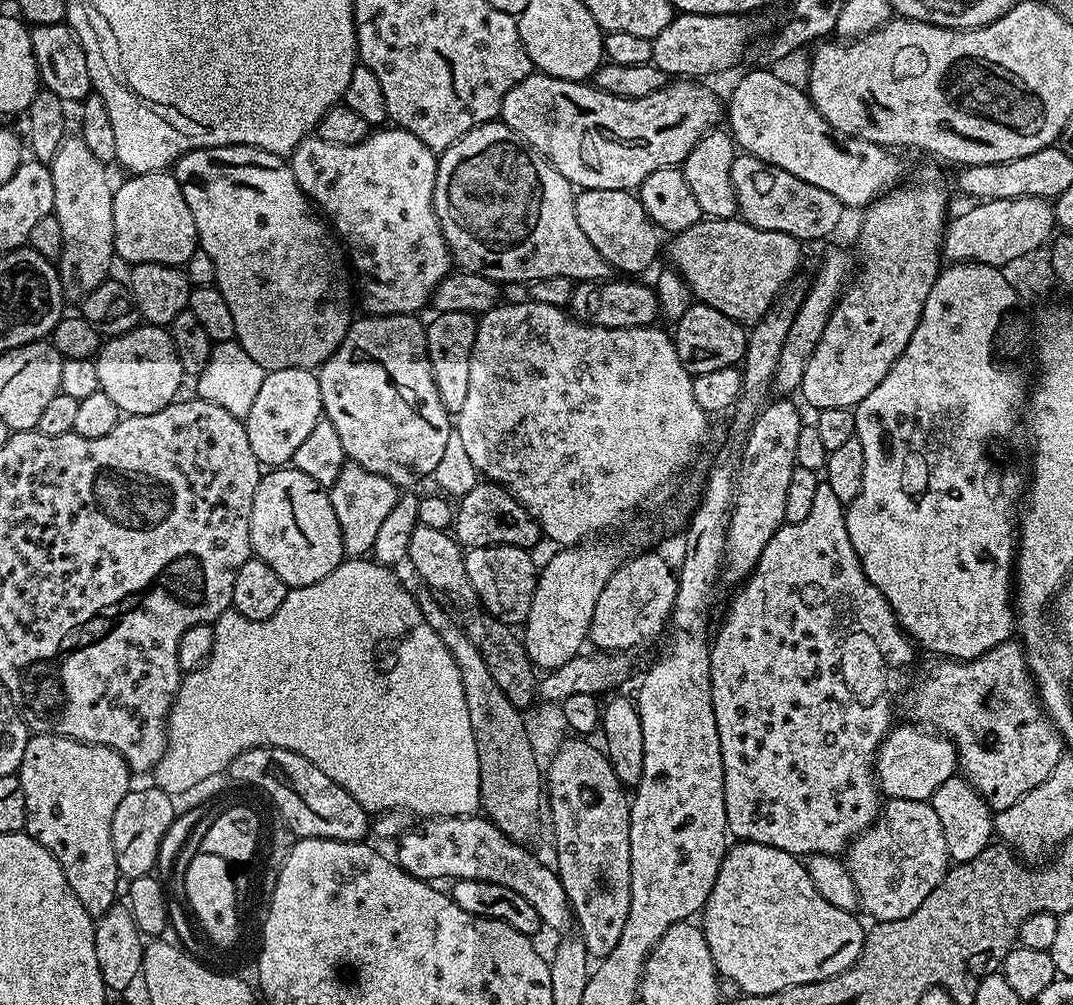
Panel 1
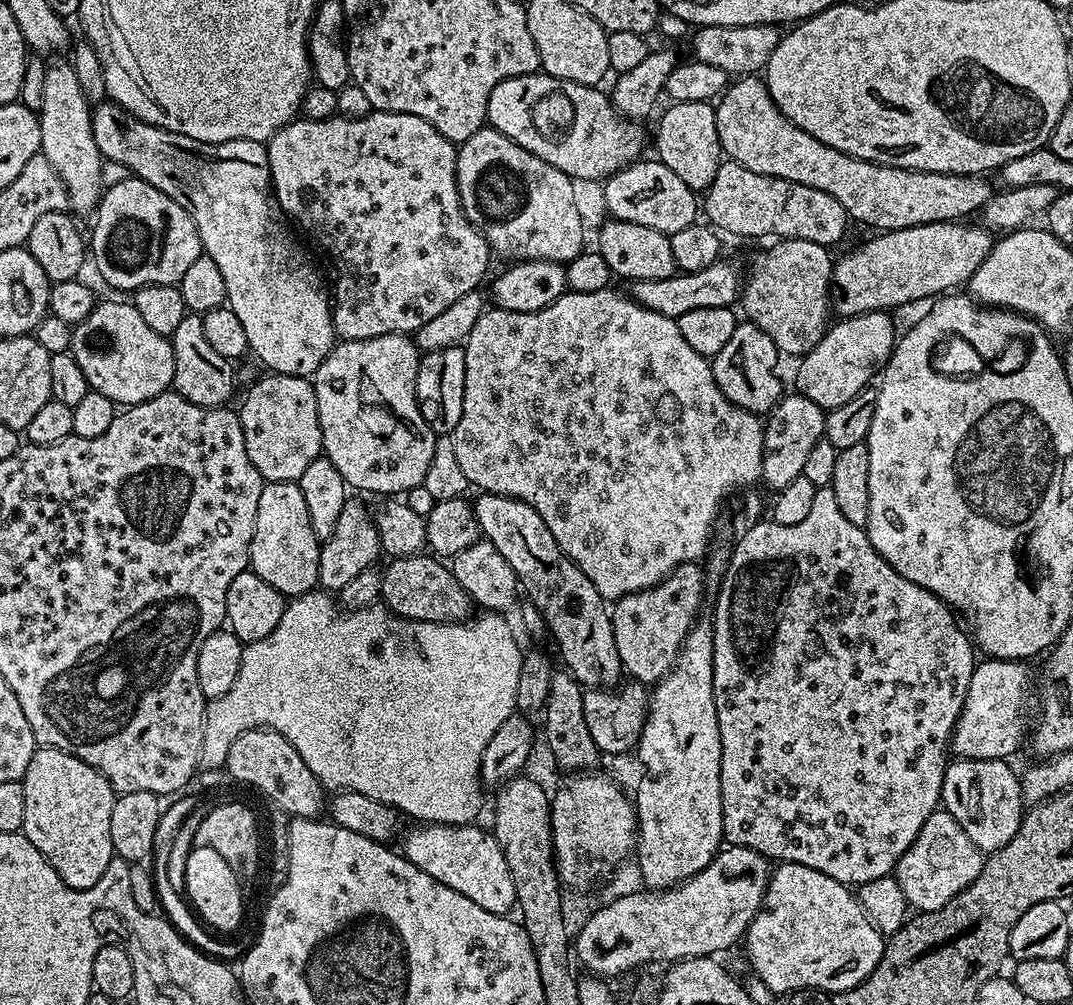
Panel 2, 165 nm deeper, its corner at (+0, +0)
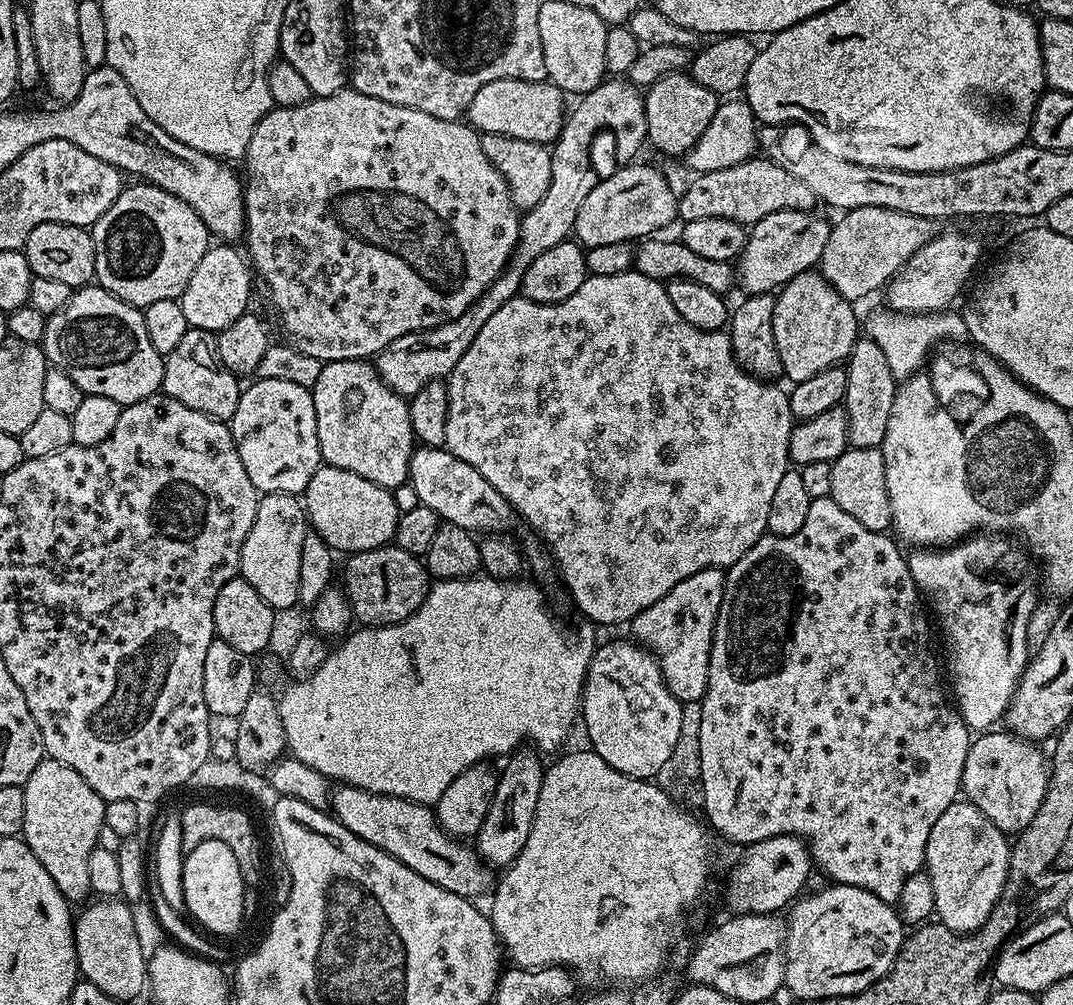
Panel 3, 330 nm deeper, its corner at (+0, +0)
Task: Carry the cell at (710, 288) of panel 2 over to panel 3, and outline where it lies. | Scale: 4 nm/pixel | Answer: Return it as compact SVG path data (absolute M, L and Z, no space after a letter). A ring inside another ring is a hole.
M778 210L751 225L746 246L738 257L738 284L745 288L745 293L775 293L798 274L813 271L819 265L832 224L818 213L816 210Z

